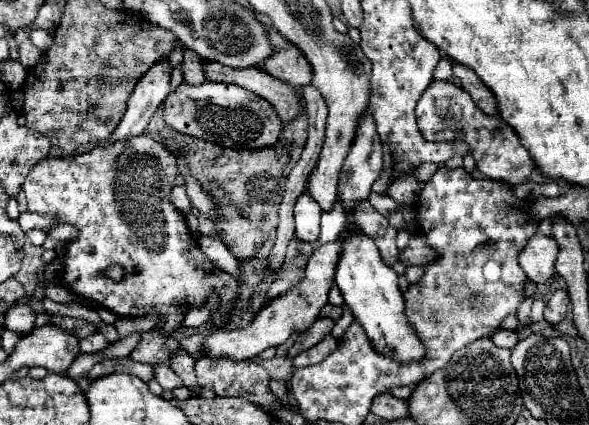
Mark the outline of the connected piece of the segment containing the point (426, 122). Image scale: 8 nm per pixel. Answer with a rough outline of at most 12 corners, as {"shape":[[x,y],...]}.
{"shape":[[451,82],[415,108],[429,142],[463,140],[477,170],[529,180],[535,164],[515,130]]}

